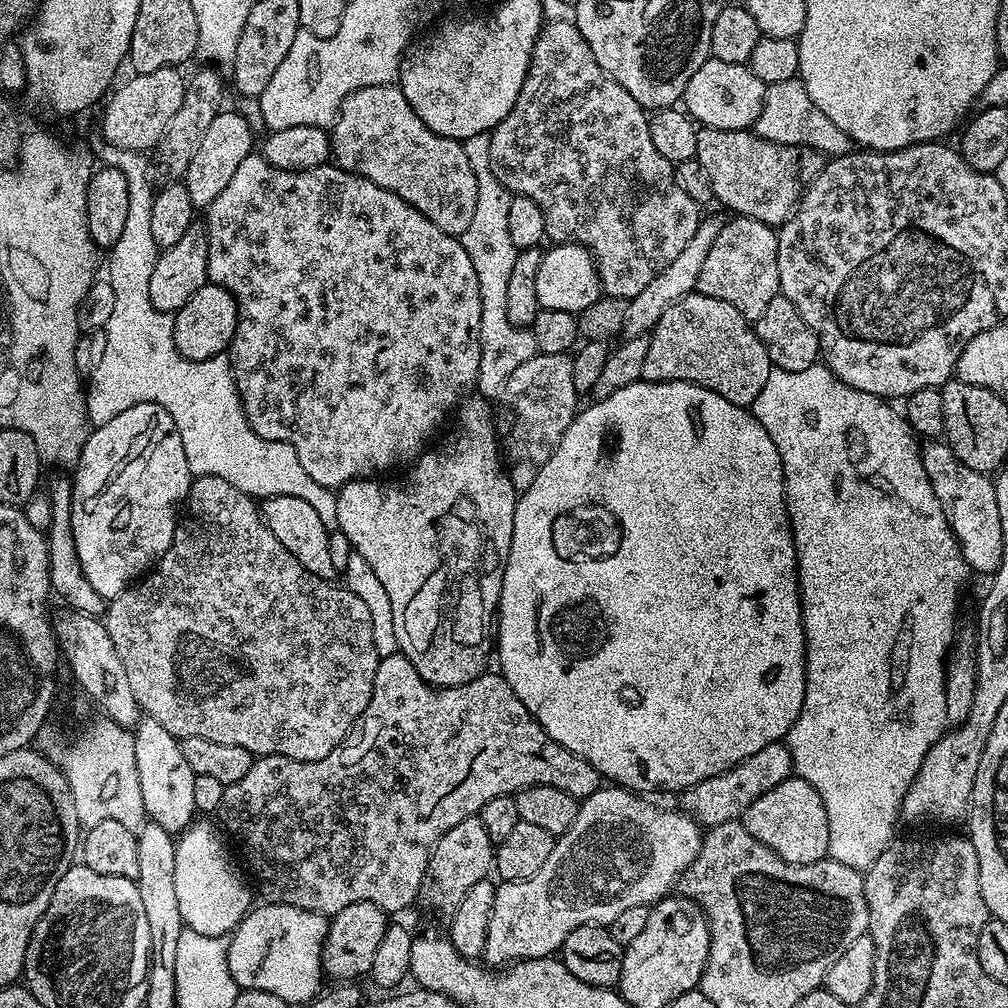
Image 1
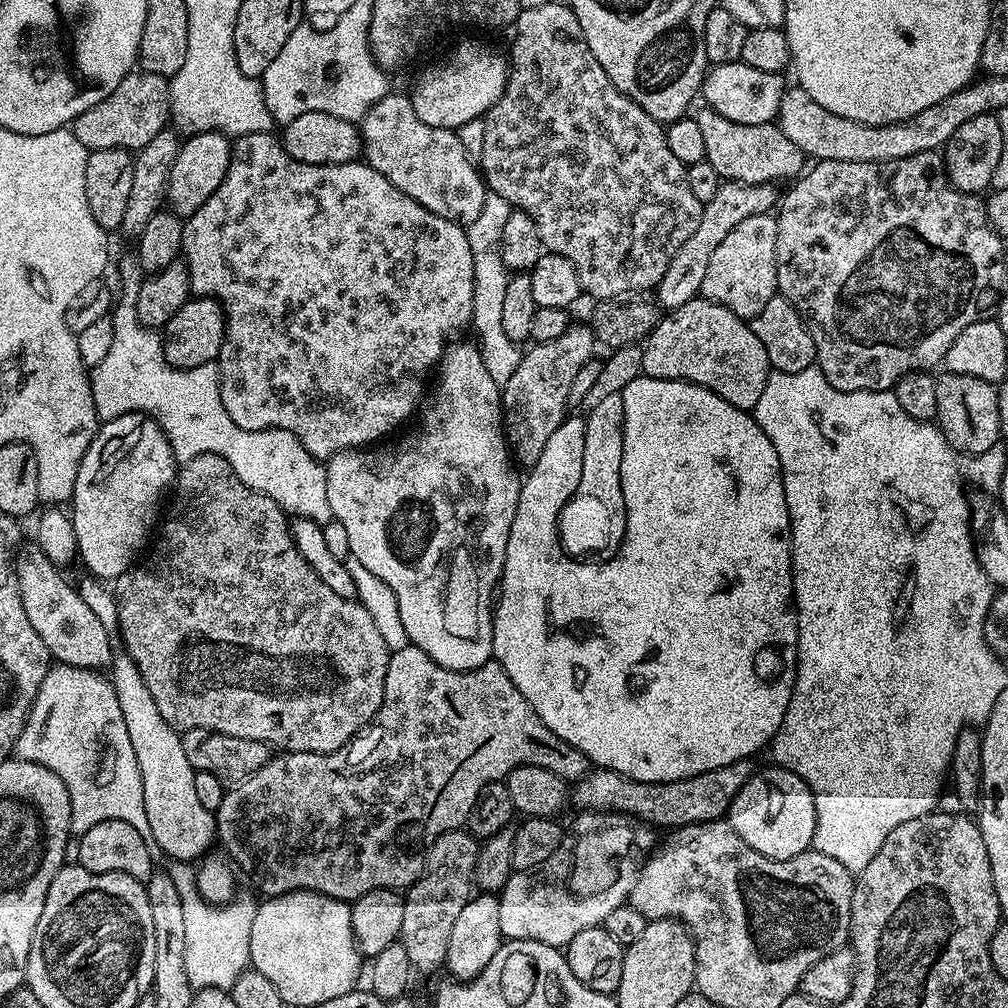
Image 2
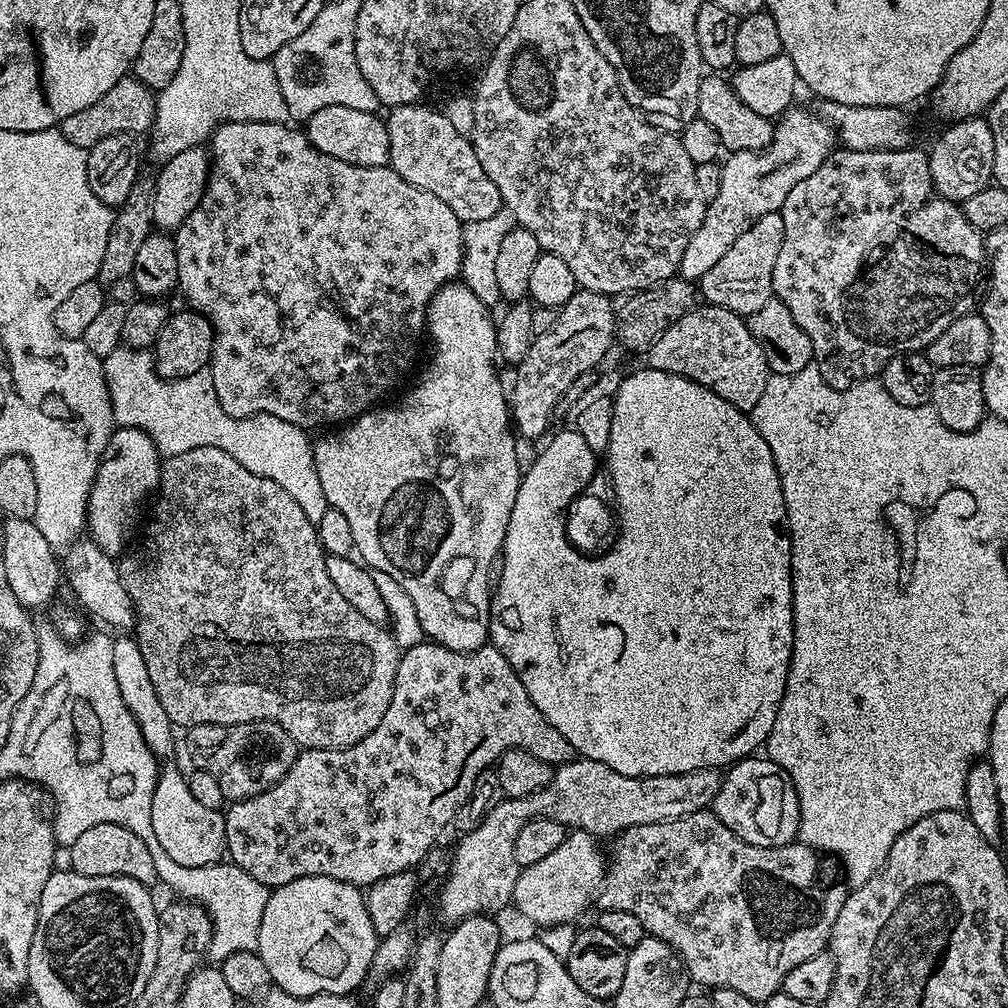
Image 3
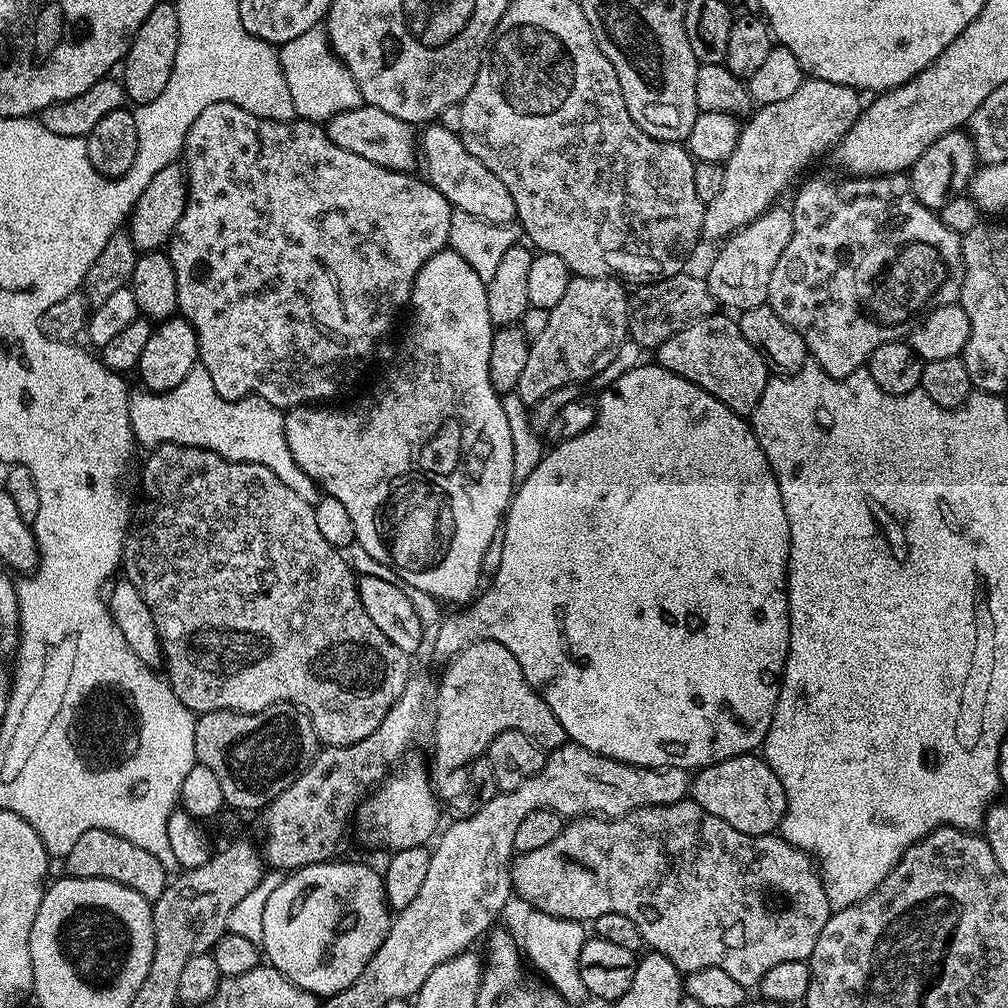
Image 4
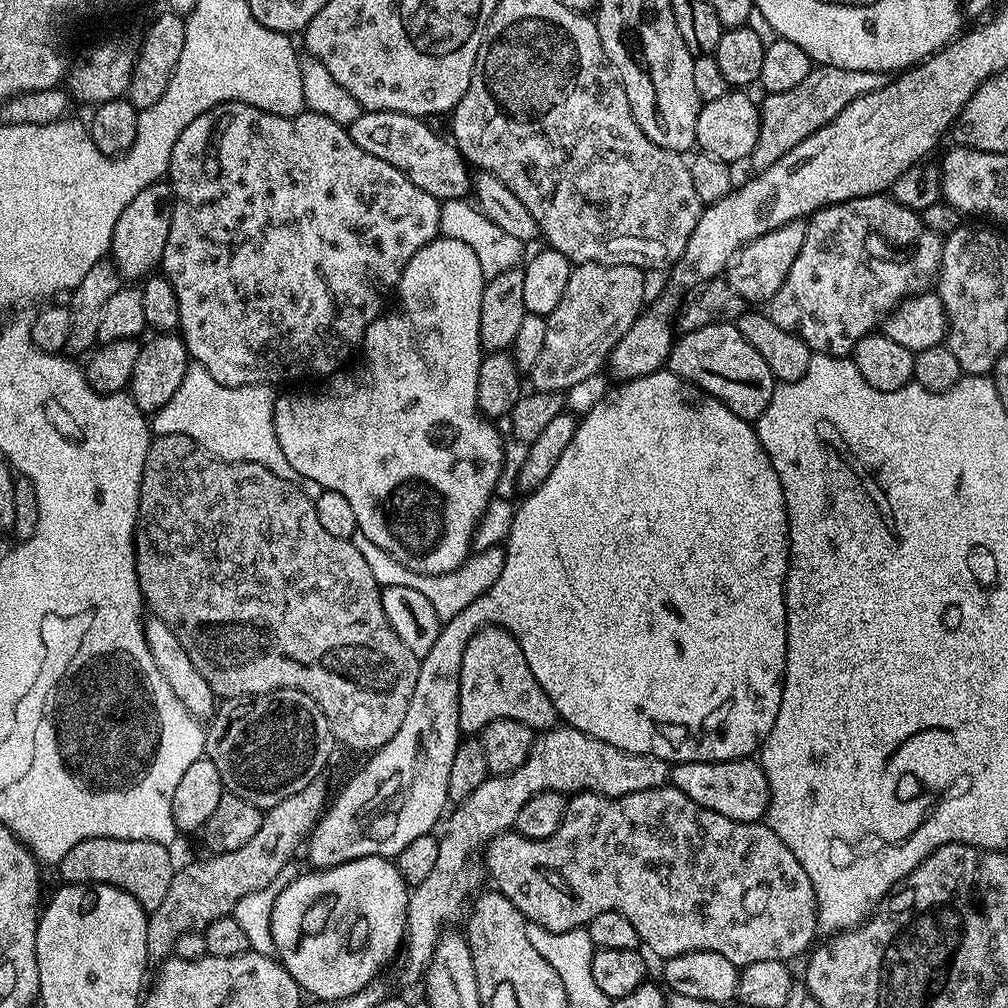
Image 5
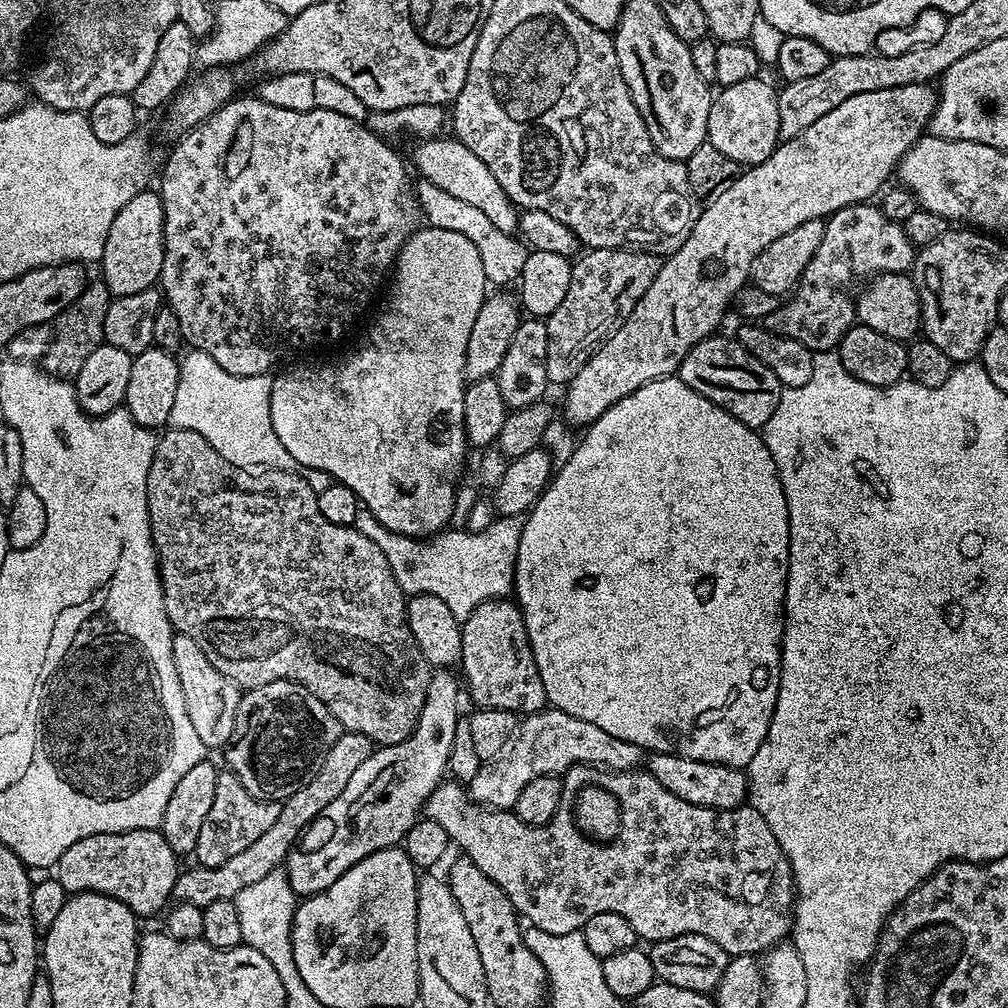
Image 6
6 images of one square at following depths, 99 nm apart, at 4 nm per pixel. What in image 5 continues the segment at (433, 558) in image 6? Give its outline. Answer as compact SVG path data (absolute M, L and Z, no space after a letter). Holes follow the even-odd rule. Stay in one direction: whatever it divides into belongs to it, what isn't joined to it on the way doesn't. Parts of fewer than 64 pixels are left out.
M357 535L354 543L370 566L377 584L384 588L406 586L418 590L418 594L424 595L430 602L430 606L434 608L434 614L438 614L441 622L454 618L454 614L458 614L458 610L466 610L466 606L470 606L470 602L474 602L474 598L486 594L490 590L490 586L494 586L494 582L498 582L498 574L502 574L504 565L503 547L497 546L484 551L473 551L468 559L460 563L452 572L437 576L423 576L402 566L394 558L390 558L390 554L386 554L386 550L382 550L378 546L374 546L374 542L370 542L370 538Z

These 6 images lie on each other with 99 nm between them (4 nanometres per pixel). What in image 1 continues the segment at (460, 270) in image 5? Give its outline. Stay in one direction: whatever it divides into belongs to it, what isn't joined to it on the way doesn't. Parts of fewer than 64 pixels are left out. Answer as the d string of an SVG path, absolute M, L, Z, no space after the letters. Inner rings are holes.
M470 396L458 408L460 432L454 433L449 440L442 441L437 448L429 447L421 452L415 463L411 465L412 473L409 474L405 484L388 484L383 488L378 482L379 479L365 478L352 480L342 485L336 492L338 531L349 539L352 551L366 558L366 566L370 566L370 570L374 570L374 575L378 577L378 582L382 582L382 590L386 590L390 598L390 606L394 610L394 634L398 638L398 649L402 650L402 655L410 661L414 670L418 670L420 677L434 688L453 688L470 682L485 671L484 663L488 660L488 651L491 653L494 648L494 621L498 616L504 567L508 561L510 542L514 534L514 510L518 490L512 484L502 459L500 442L496 435L494 412L492 416L491 406L482 397Z

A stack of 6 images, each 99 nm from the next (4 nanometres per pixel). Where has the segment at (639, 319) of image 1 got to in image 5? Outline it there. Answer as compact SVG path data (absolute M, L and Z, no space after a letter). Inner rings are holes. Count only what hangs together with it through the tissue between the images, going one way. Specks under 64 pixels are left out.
M816 66L813 67L809 76L802 78L802 82L798 82L798 86L794 86L794 90L767 93L763 97L765 99L764 104L762 100L762 103L759 105L760 129L758 130L758 140L750 157L750 164L753 164L753 169L768 168L774 162L778 162L778 158L782 158L782 154L794 150L794 146L798 146L798 142L810 138L810 134L814 134L814 130L818 130L824 124L830 123L850 102L854 102L854 98L858 98L862 94L870 94L874 90L886 86L889 79L889 73L886 72L842 70L841 68Z

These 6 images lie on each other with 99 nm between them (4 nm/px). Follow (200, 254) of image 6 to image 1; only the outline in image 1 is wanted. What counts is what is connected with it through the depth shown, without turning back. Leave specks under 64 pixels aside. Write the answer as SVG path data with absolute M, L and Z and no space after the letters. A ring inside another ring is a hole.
M253 154L242 158L237 172L230 177L226 190L222 190L222 194L218 194L218 198L214 198L214 202L206 210L206 216L208 216L206 231L208 234L209 281L222 286L236 300L238 318L236 319L234 338L228 346L226 355L232 365L232 377L240 395L240 402L244 407L244 413L252 429L262 438L286 442L290 446L294 446L294 450L298 454L298 462L302 462L302 470L306 470L306 474L310 474L310 478L314 478L314 482L333 490L339 490L342 485L348 484L352 480L375 477L380 474L376 472L384 472L387 468L394 467L399 460L415 461L420 453L425 451L426 443L424 444L424 440L430 439L432 431L447 418L448 411L452 407L453 411L461 403L462 397L465 395L464 388L469 387L471 389L475 385L478 366L480 365L482 298L478 294L478 274L474 274L474 262L470 262L470 254L466 254L466 250L460 244L459 239L438 230L438 226L434 226L434 222L430 222L430 218L426 218L418 210L414 210L414 206L410 206L405 200L398 198L398 194L370 182L365 176L357 176L355 172L348 172L344 168L338 168L335 163L329 162L318 166L314 170L306 170L305 172L291 172L290 170L278 170L274 166L270 166L270 162L266 162L266 158L262 154Z

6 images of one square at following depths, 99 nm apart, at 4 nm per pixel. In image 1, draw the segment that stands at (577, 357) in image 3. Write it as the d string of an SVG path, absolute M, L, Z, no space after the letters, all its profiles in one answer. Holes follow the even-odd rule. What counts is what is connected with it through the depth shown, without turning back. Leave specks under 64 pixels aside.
M537 354L530 357L504 381L502 395L505 408L496 420L496 435L508 476L517 490L523 490L534 482L538 470L546 466L546 458L554 454L554 446L562 442L562 434L566 434L578 411L572 356Z

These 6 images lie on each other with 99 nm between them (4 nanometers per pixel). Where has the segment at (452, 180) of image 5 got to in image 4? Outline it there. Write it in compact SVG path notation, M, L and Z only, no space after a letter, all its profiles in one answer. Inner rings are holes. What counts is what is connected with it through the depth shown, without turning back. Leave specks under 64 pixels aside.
M361 103L359 108L333 116L327 121L326 131L334 146L342 146L342 150L350 150L350 154L358 154L358 158L366 158L366 162L374 162L386 170L411 173L415 164L417 167L418 140L413 125L394 118L394 114L386 114L386 110Z

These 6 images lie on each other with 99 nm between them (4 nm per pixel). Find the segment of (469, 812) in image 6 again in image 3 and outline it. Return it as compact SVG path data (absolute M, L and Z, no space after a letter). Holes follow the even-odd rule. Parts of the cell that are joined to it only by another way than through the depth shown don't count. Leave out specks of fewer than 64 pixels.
M710 810L702 812L695 812L689 816L683 816L677 820L667 820L666 822L654 822L653 824L647 824L646 826L630 826L625 828L623 832L619 833L615 837L614 843L616 845L612 848L612 856L610 852L610 863L606 868L606 879L604 887L600 889L598 893L598 904L601 909L609 908L610 910L626 910L629 914L634 914L634 918L638 918L638 922L642 922L645 933L649 936L657 936L662 942L666 942L670 947L675 950L680 956L680 960L684 963L684 970L688 973L689 977L693 981L696 980L700 984L705 984L708 990L713 988L729 988L730 990L738 990L738 994L746 994L746 998L755 1000L757 1002L763 1002L770 999L775 992L781 991L784 987L784 979L786 974L790 974L790 970L794 970L794 966L798 966L802 962L806 962L806 958L814 958L819 952L825 951L829 947L832 938L832 927L834 922L838 922L838 910L842 910L842 906L846 902L848 893L850 891L849 885L845 883L843 879L835 880L832 876L824 876L824 872L820 869L820 859L822 859L821 853L815 848L811 848L809 844L802 844L799 842L793 842L790 844L783 844L782 846L774 846L773 848L767 848L766 846L754 846L750 842L746 842L742 838L738 838L738 834L734 834L734 830L730 830L721 820L719 820L714 813Z

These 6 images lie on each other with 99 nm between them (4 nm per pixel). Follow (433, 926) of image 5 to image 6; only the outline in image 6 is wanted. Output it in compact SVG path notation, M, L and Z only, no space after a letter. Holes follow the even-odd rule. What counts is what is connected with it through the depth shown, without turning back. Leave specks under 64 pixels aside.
M551 706L543 712L525 715L519 721L518 731L506 751L494 760L481 763L478 774L467 781L466 791L475 803L493 810L512 810L518 802L518 794L534 778L560 776L569 772L575 764L587 764L609 772L630 772L645 763L645 749L634 746L634 742L622 742L606 734L582 718L574 718Z

